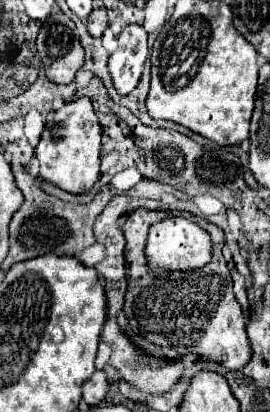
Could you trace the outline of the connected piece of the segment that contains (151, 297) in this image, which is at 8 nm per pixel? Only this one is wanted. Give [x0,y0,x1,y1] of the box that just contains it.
[122,210,252,370]

